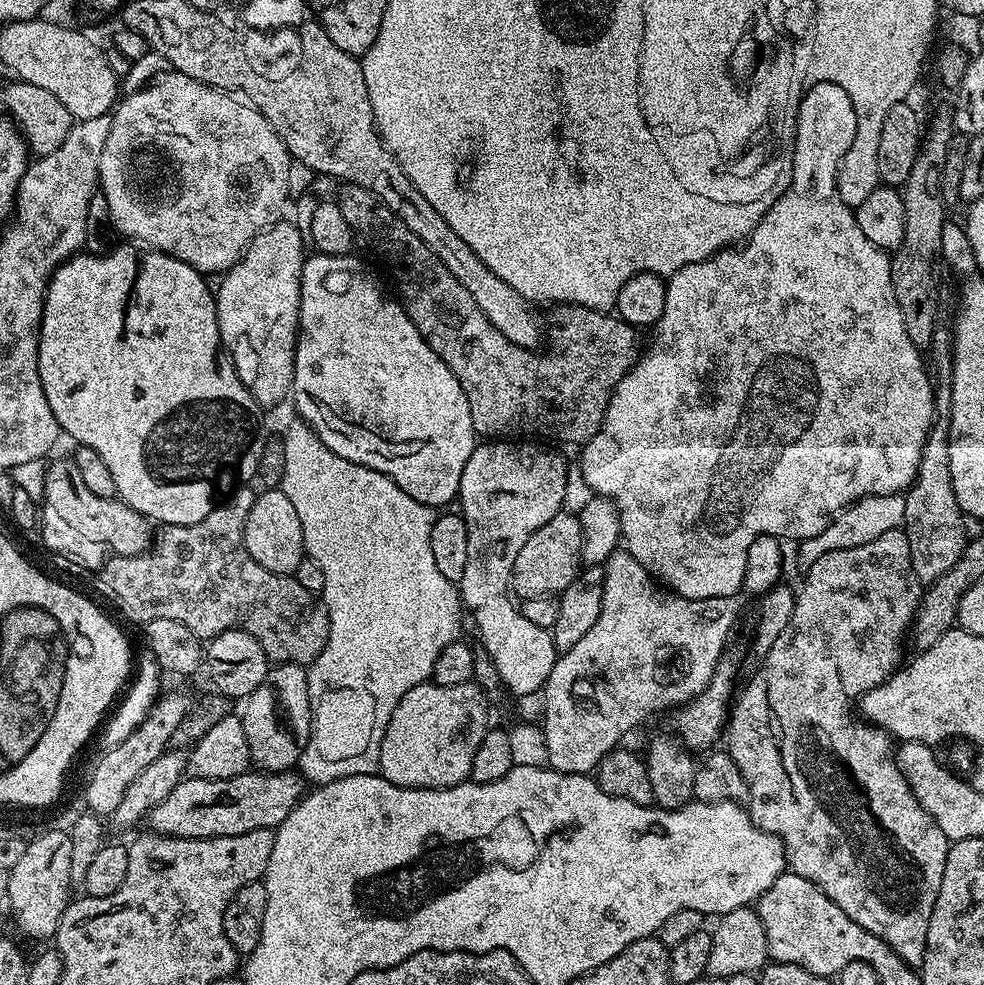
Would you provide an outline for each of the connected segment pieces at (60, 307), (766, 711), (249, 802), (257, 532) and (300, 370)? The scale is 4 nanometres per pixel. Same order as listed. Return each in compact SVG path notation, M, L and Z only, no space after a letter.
M124 242L121 248L113 247L103 256L71 256L66 263L57 266L56 273L48 281L48 292L44 295L38 338L38 374L42 378L42 390L46 390L46 402L50 402L50 410L54 410L54 418L61 433L65 437L73 436L79 447L97 452L114 477L116 496L129 508L161 525L202 522L202 518L206 518L206 514L210 514L217 503L216 495L220 495L220 498L227 497L241 482L248 482L259 470L260 459L264 456L264 432L260 429L262 409L250 390L242 386L231 363L222 355L216 297L206 290L203 278L203 272L178 258L167 256L164 252L145 250L132 242Z
M895 528L894 530L886 530L886 534L881 534L879 538L874 538L865 544L859 544L853 548L846 550L830 550L830 554L822 554L822 558L818 558L818 562L814 562L814 566L806 569L804 585L798 588L796 592L796 605L790 614L790 622L786 622L786 630L782 630L782 634L778 634L778 638L774 638L774 642L770 646L770 650L763 653L760 664L760 669L753 674L748 680L748 685L744 690L735 697L734 703L730 708L730 715L726 725L726 740L728 736L728 744L726 750L730 754L730 758L734 758L734 762L738 766L738 770L742 770L742 778L746 778L746 786L748 787L748 803L746 811L752 820L763 832L769 832L775 836L780 837L780 841L784 844L784 859L787 867L791 871L796 872L802 878L806 878L810 882L814 882L814 886L818 886L818 890L822 890L822 894L826 894L826 898L830 898L842 910L846 910L846 914L850 914L850 918L854 918L854 922L858 922L858 926L862 926L862 930L870 930L870 934L874 934L878 938L882 938L882 942L886 942L890 946L890 950L894 950L894 954L898 954L898 958L902 958L911 968L919 969L924 962L924 955L926 954L926 930L930 930L930 914L934 902L938 898L938 886L942 886L942 874L946 870L946 858L948 857L948 850L950 842L946 838L946 834L942 834L942 830L938 830L938 826L934 822L934 818L930 818L930 814L926 814L926 810L918 802L918 798L914 798L912 788L904 780L904 775L900 769L899 763L894 759L894 740L882 728L875 727L867 722L859 722L856 724L857 717L854 715L854 705L857 703L859 697L863 696L865 692L869 692L871 688L876 688L878 685L884 683L897 668L901 667L902 659L900 655L904 652L904 640L906 644L906 637L909 635L912 627L912 622L916 618L916 611L920 605L920 598L922 595L922 585L920 579L914 574L914 566L910 562L910 542L906 538L903 528Z
M249 770L225 780L203 780L197 776L180 781L158 806L148 812L146 824L158 836L205 840L215 836L237 836L250 830L279 828L280 823L306 795L306 781L299 771Z
M279 487L268 488L257 495L254 506L246 514L244 523L244 549L258 566L270 570L279 576L291 576L306 559L302 522L298 522L298 510L294 510L294 502L286 498Z
M312 254L305 259L304 269L300 275L300 313L298 327L296 327L294 378L290 393L290 400L296 403L295 415L303 420L334 454L390 478L403 492L410 494L410 498L422 502L428 508L440 510L443 504L448 504L451 500L453 503L459 497L462 470L466 470L466 462L470 462L470 454L476 449L478 443L474 422L470 418L470 402L466 402L466 394L462 386L458 386L458 378L454 378L450 366L446 366L446 362L442 362L442 358L438 358L438 354L430 350L422 334L418 334L414 322L410 322L399 299L391 295L388 297L380 289L379 282L364 269L363 262L355 260L354 257L355 255L352 254L346 256Z

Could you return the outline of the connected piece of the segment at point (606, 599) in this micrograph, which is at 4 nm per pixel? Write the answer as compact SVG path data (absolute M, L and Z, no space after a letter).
M627 550L613 552L611 558L606 561L602 610L598 614L598 622L594 622L594 626L590 626L590 630L569 652L562 652L557 655L554 670L550 670L550 678L542 689L542 697L544 696L542 729L546 750L548 751L547 767L553 768L556 772L573 772L579 776L595 773L604 755L617 747L623 741L620 739L631 728L638 727L643 720L650 719L655 712L664 712L667 708L675 710L681 704L691 700L693 696L697 696L710 682L710 678L716 672L717 665L720 664L725 655L724 647L728 644L728 631L735 626L736 619L740 616L740 599L739 595L727 596L726 598L702 598L701 600L691 600L685 596L679 596L678 593L661 587Z

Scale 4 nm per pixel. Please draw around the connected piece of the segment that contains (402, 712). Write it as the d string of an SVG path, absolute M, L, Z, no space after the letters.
M425 682L414 686L394 706L394 714L390 714L390 722L386 726L386 734L380 747L379 775L400 788L449 788L455 784L465 783L472 775L474 753L478 750L478 742L488 733L489 701L475 682L458 686L442 686L435 682Z

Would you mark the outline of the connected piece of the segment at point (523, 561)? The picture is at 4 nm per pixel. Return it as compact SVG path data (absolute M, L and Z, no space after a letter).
M567 510L554 514L554 518L546 522L546 526L538 526L538 530L530 534L530 539L522 546L518 558L514 558L511 591L517 597L520 595L521 601L539 596L559 597L582 571L580 555L583 545L584 535L579 515Z

